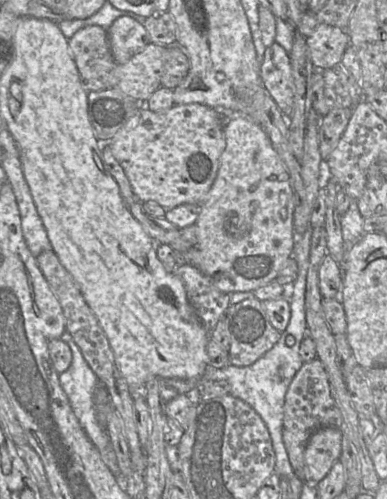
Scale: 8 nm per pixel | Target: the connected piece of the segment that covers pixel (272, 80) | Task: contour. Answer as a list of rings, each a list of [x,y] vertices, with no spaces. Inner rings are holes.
[[[279,44],[266,47],[260,64],[260,77],[264,89],[285,117],[292,112],[294,84],[290,54]]]

